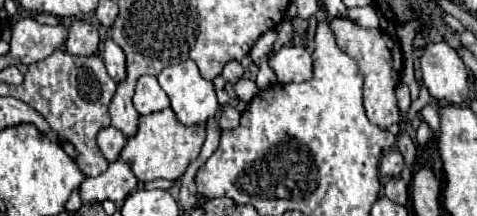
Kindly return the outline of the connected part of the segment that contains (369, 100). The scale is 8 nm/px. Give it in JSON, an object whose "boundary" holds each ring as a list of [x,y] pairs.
{"boundary":[[[333,18],[331,28],[333,28],[333,34],[337,38],[339,48],[345,50],[351,58],[357,60],[359,70],[365,78],[363,104],[365,104],[365,112],[367,112],[369,122],[379,126],[379,128],[389,128],[393,122],[399,122],[401,114],[399,114],[397,98],[395,98],[397,80],[393,76],[393,68],[401,68],[403,62],[401,62],[399,56],[395,56],[395,40],[379,28],[375,28],[375,30],[361,28],[361,26],[357,26],[355,22],[351,22],[347,18]]]}

